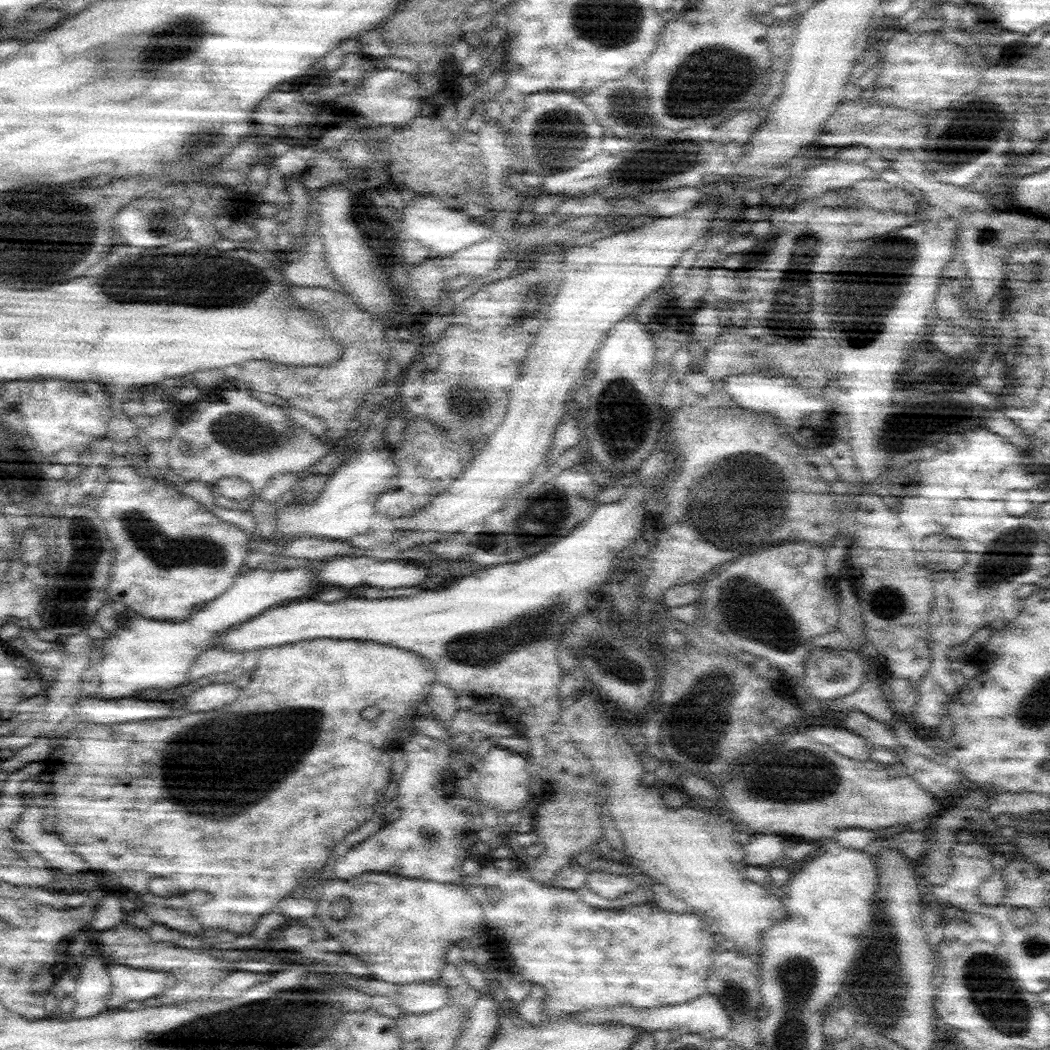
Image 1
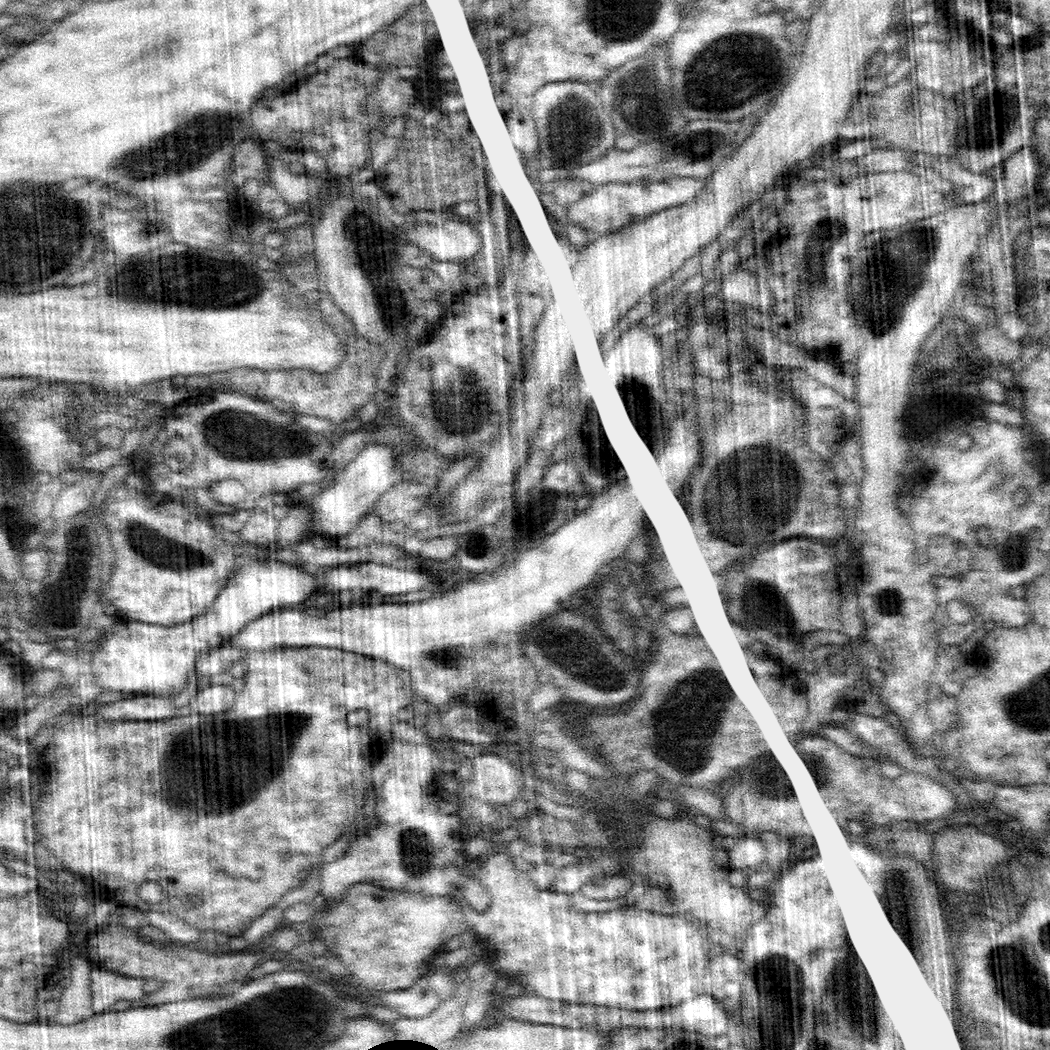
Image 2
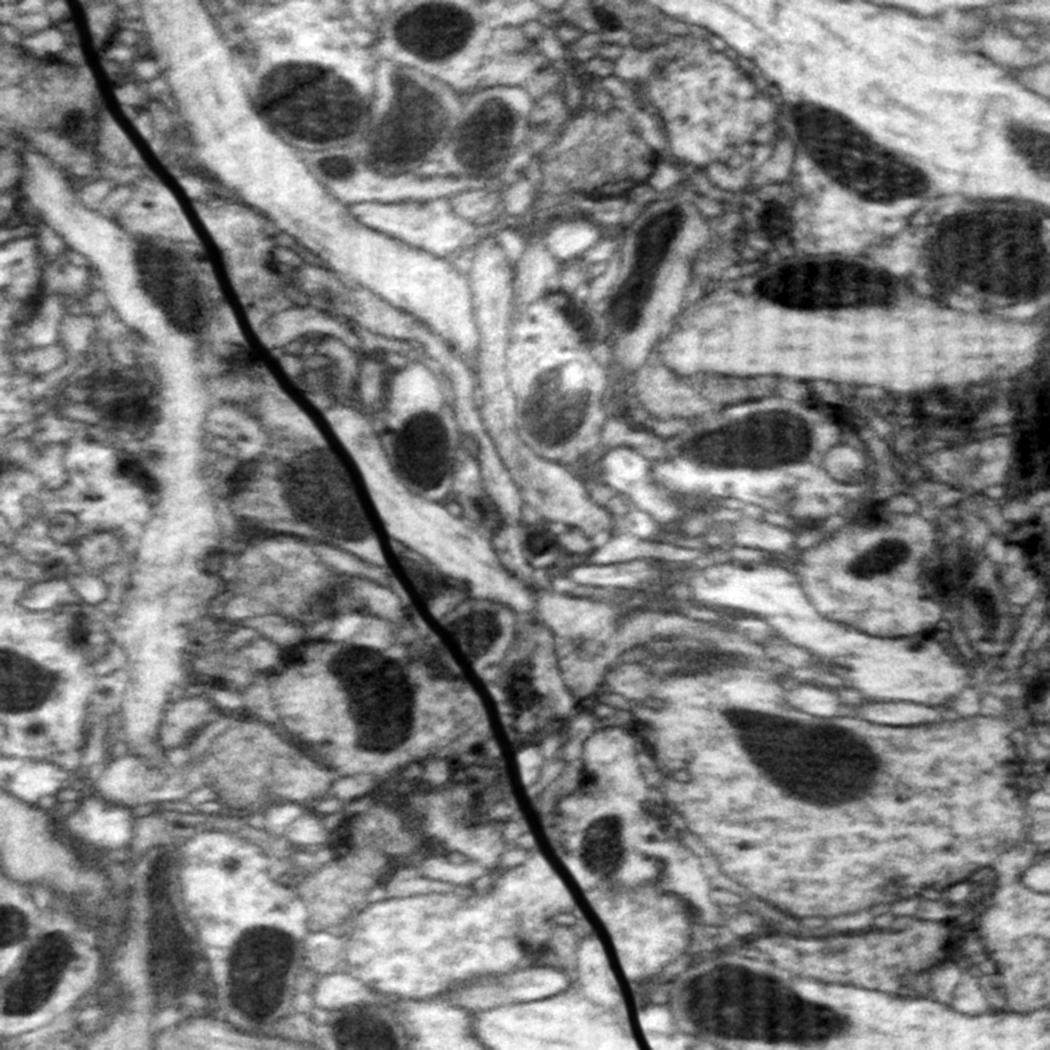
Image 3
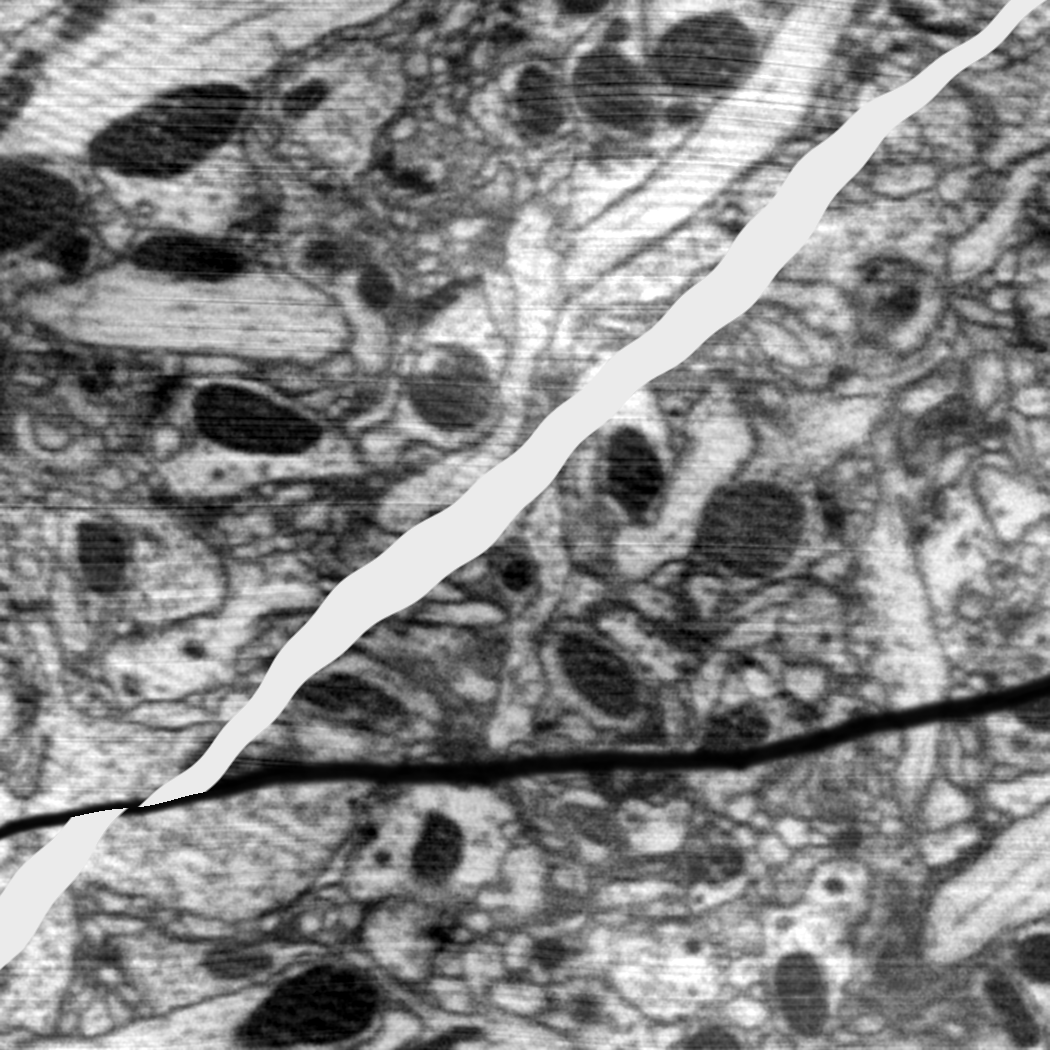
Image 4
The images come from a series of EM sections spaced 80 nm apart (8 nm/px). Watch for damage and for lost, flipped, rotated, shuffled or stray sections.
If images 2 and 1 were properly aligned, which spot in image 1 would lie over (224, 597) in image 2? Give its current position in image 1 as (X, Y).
(233, 593)

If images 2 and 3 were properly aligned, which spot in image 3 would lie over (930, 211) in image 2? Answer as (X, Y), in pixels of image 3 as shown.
(137, 223)

